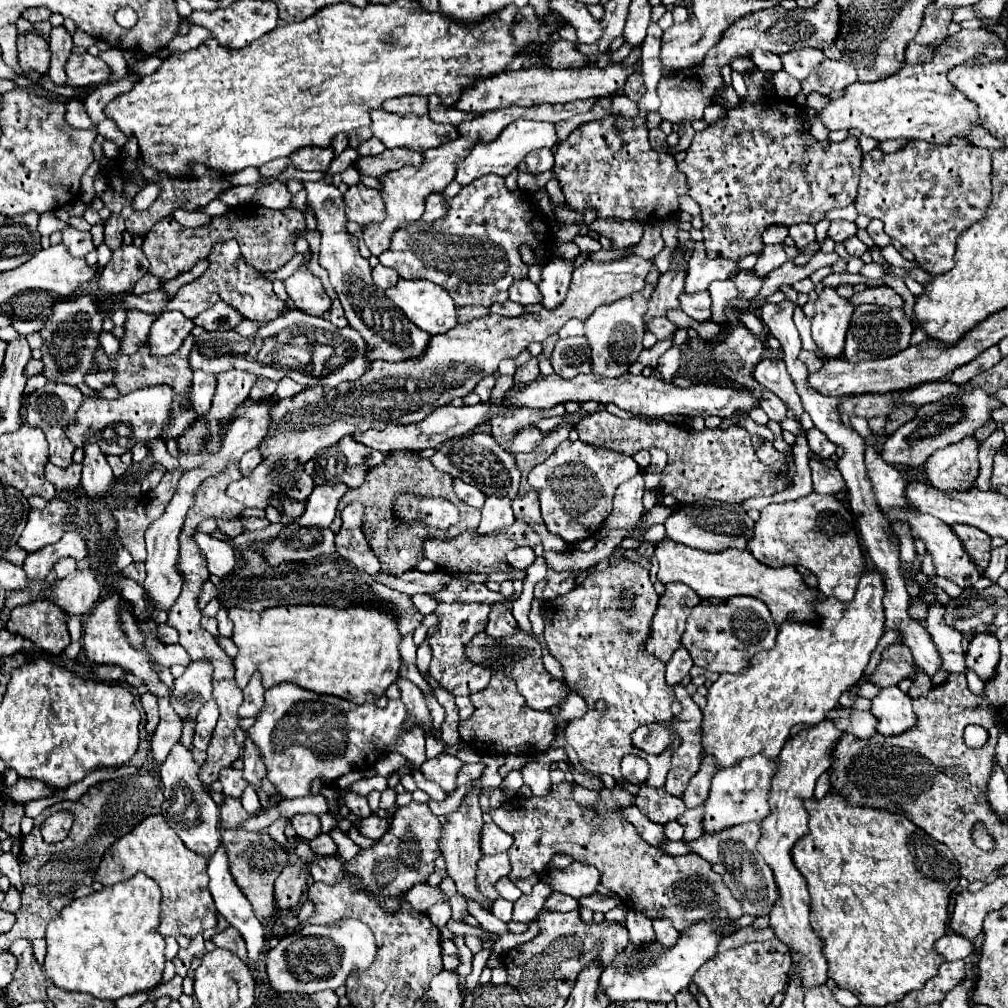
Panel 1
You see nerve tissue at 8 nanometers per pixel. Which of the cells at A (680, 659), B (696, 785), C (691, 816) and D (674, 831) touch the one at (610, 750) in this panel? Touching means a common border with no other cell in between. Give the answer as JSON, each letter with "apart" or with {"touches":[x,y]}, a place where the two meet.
{"A":{"touches":[665,677]},"B":"apart","C":"apart","D":"apart"}

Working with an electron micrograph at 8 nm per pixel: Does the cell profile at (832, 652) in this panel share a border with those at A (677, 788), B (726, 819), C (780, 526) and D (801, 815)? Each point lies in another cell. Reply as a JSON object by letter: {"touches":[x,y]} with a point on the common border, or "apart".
{"A":{"touches":[701,733]},"B":{"touches":[747,757]},"C":{"touches":[854,594]},"D":{"touches":[782,747]}}

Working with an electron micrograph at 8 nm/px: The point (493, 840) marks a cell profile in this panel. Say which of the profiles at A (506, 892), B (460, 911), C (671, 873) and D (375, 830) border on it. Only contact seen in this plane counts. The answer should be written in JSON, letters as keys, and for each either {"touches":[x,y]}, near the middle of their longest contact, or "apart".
{"A":"apart","B":"apart","C":{"touches":[506,833]},"D":"apart"}

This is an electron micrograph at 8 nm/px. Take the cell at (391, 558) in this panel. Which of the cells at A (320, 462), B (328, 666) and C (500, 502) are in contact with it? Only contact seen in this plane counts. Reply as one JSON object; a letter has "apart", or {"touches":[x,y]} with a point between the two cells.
{"A":{"touches":[362,484]},"B":"apart","C":{"touches":[479,518]}}

